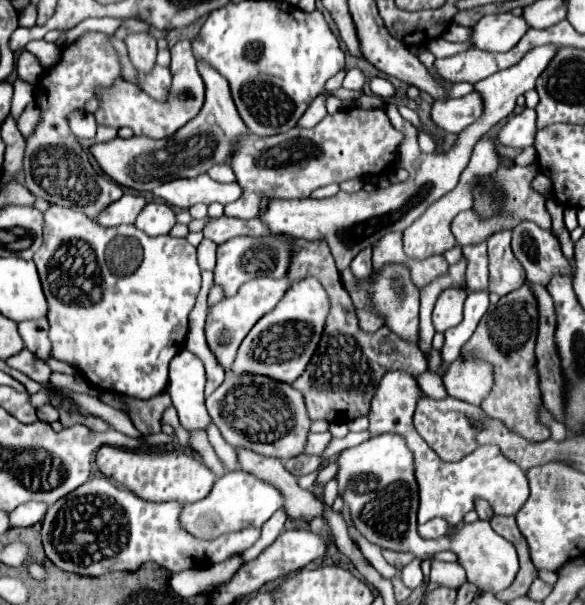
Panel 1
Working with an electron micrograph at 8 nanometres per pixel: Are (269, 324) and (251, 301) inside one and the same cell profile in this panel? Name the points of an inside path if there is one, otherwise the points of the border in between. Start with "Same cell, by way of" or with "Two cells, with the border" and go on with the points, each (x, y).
Two cells, with the border (238, 349), (244, 337), (247, 337), (248, 333), (251, 332), (252, 327), (266, 313), (272, 312), (272, 309), (276, 308), (276, 305), (290, 286)

